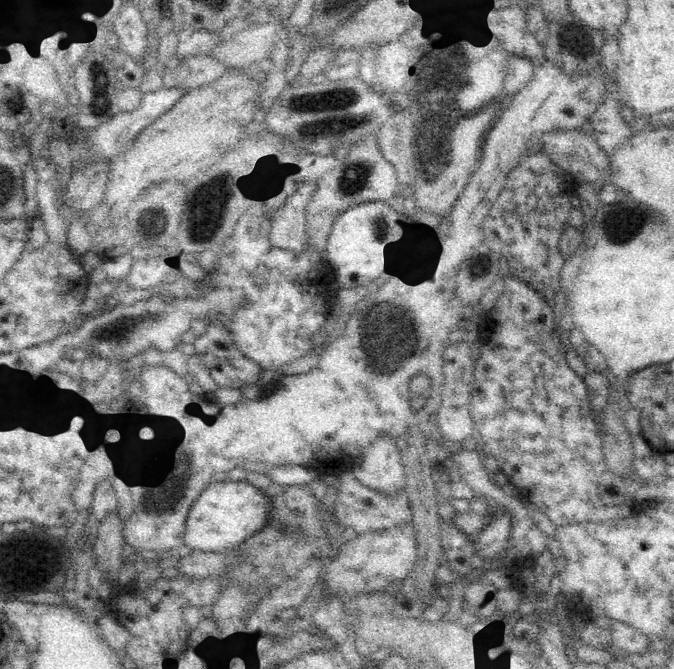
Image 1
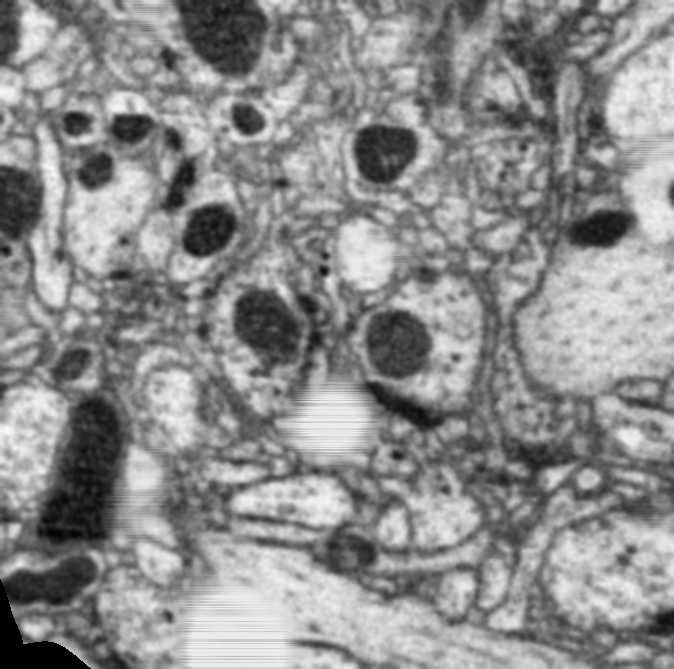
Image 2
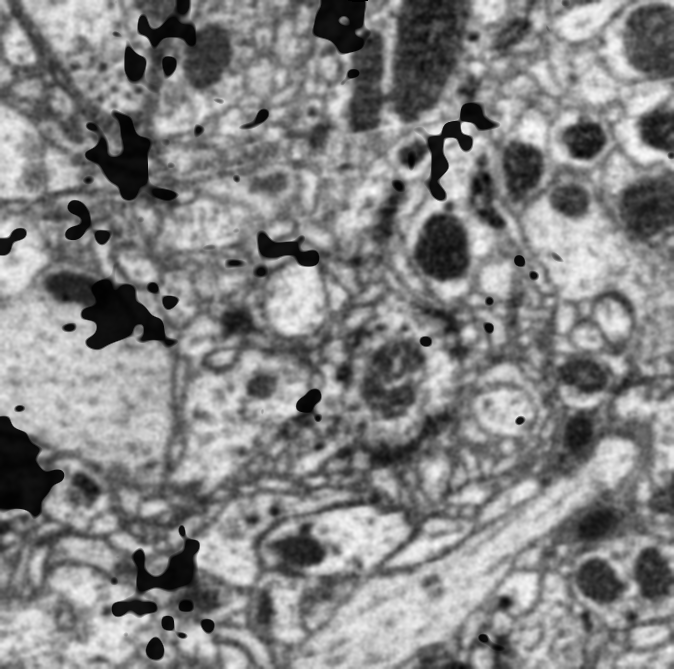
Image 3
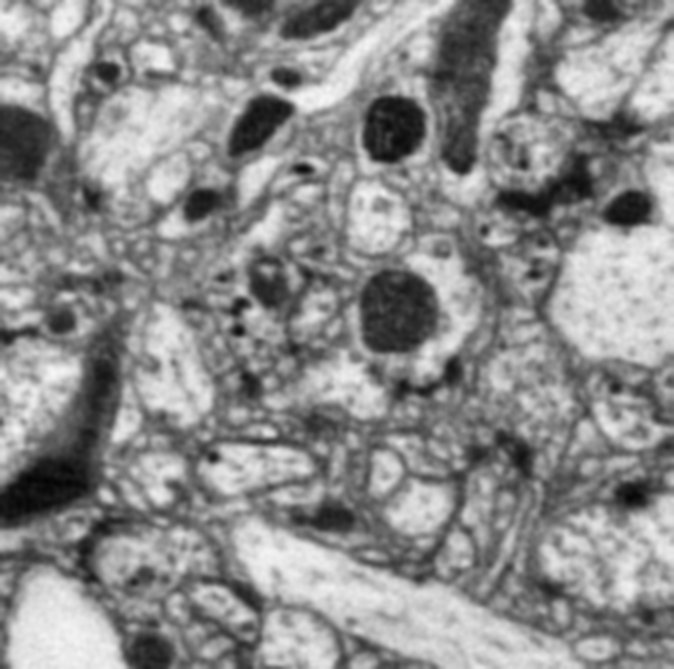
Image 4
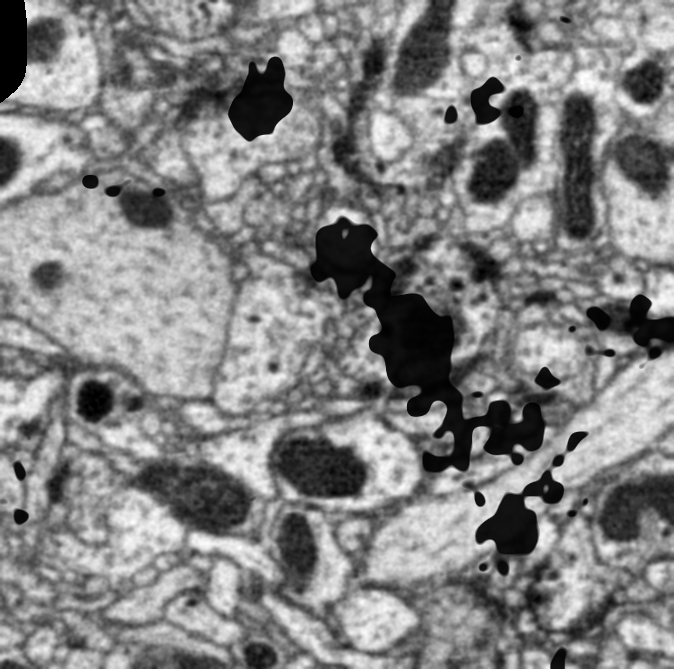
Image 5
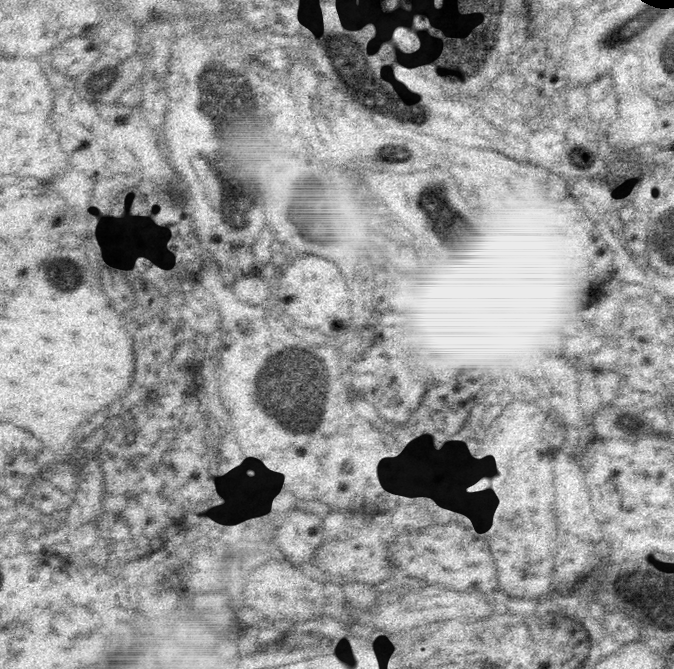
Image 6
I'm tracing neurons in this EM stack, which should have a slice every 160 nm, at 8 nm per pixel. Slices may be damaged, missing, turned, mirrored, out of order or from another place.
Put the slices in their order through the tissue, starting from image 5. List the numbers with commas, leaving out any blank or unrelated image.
5, 3, 2, 4, 6, 1

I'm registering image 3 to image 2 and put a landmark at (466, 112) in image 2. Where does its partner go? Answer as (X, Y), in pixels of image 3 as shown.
(185, 156)

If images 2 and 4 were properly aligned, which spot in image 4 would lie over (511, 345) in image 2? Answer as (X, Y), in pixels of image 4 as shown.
(514, 324)

